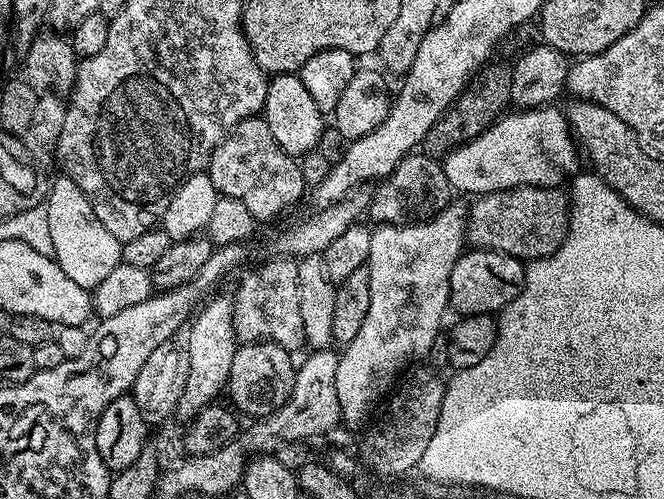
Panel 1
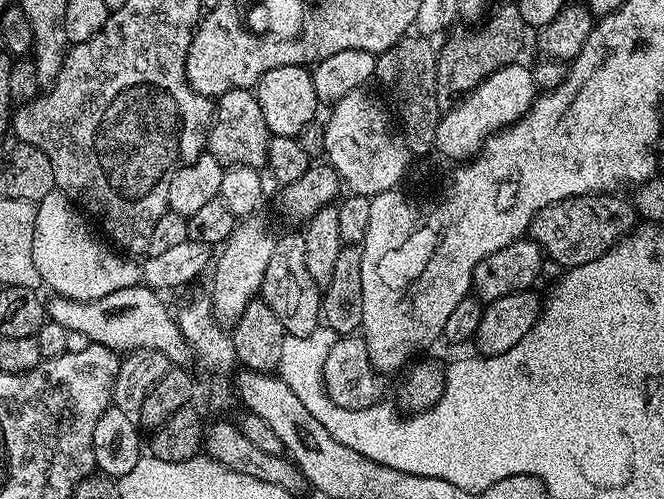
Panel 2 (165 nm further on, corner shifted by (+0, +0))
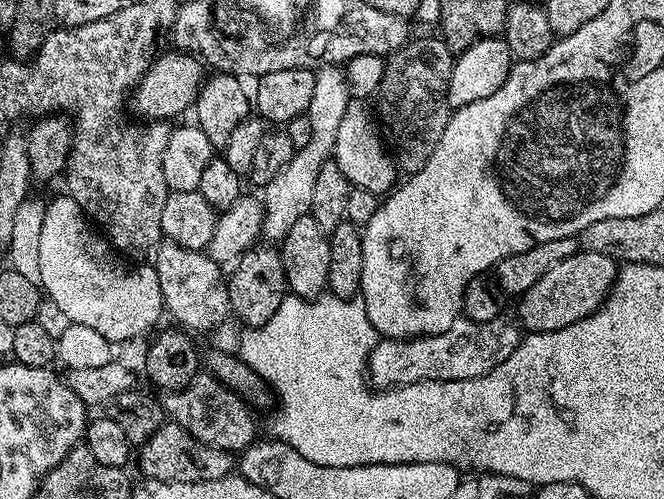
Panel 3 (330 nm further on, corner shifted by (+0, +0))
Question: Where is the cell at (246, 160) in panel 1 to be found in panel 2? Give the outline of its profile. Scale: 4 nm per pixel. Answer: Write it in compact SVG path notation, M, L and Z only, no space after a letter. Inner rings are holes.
M232 88L215 101L212 127L208 129L207 155L228 168L263 169L268 163L270 133L262 106L258 106L255 91L247 88Z

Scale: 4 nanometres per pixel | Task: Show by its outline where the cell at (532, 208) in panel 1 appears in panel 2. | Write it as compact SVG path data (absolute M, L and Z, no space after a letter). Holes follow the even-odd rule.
M593 194L590 196L571 196L562 202L554 202L538 214L534 214L532 224L529 225L527 235L540 247L549 261L561 264L561 269L577 268L586 262L594 262L602 254L606 254L614 247L616 241L623 240L638 224L638 213L631 203L619 200L616 194Z

